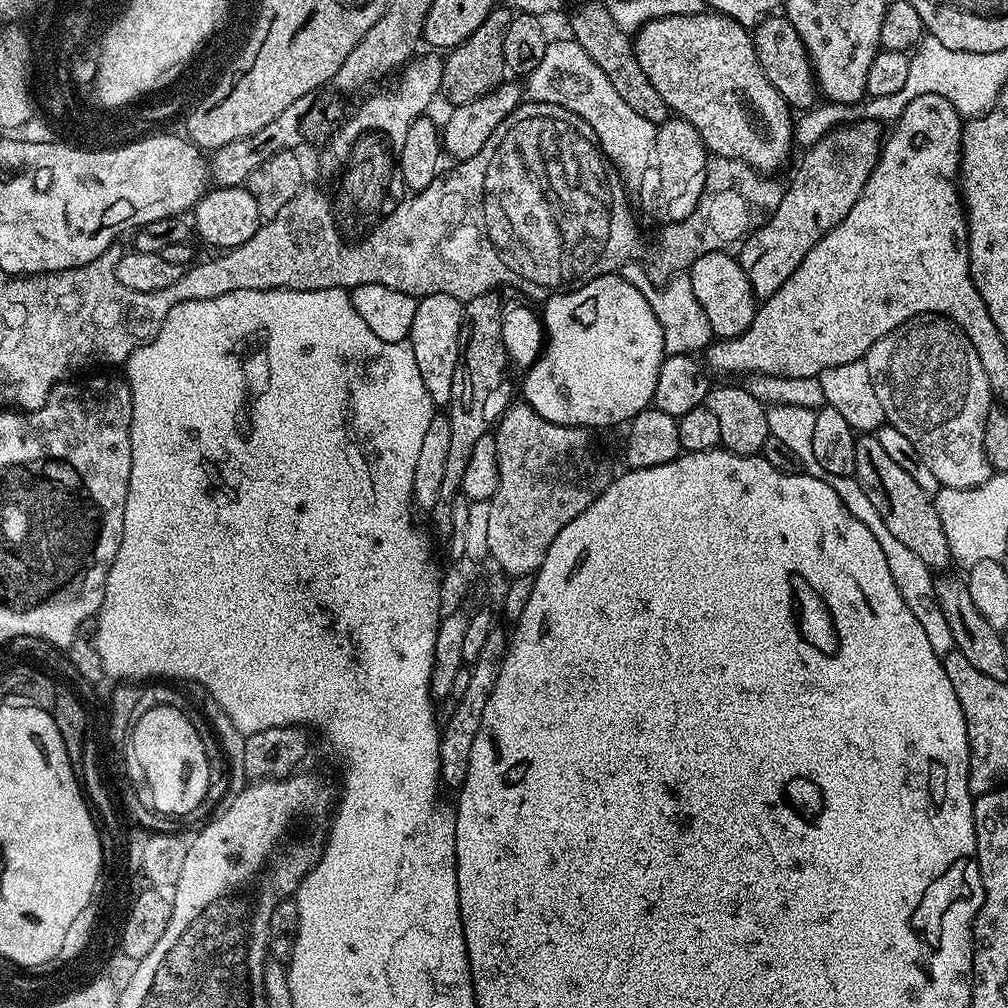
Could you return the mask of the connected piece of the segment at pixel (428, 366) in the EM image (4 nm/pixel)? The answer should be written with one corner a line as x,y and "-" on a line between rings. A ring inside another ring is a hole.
430,294
429,296
422,296
417,299
416,309
414,310
414,322
410,326
408,331
408,340
414,350
414,362
418,362
418,374
422,374
422,382
426,386
426,390
430,394
433,405
446,406
450,402
450,390
454,386
454,374
456,373
456,367
458,366
458,358
460,357
460,327
464,321
464,304
458,298
454,298
450,294

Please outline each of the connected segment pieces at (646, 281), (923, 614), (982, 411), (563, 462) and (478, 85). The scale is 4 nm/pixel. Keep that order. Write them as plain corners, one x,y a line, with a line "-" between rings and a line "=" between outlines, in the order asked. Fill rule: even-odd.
629,262
624,265
622,275
626,282
630,282
650,302
654,314
658,318
658,326
662,326
664,350
668,356
687,356
696,354
699,348
707,349
713,343
712,327
702,310
698,306
698,298
694,298
694,286
691,275
676,274
665,288
655,288
643,263
=
850,478
850,490
838,490
836,493
842,498
846,510
850,510
850,514
854,514
854,518
858,518
858,522
862,522
870,530
870,534
874,534
874,538
878,538
878,546
882,546
882,554
886,554
886,566
890,566
890,574
894,574
894,586
898,586
898,594
902,594
906,606
910,606
910,614
914,614
914,618
918,618
918,623
922,625
922,630
926,630
930,646
934,646
934,650
941,654
953,651
950,622
946,620
946,614
942,614
942,606
938,606
933,569
929,568
926,562
922,562
922,558
918,558
914,550
902,546
902,542
898,542
898,538
890,534
890,530
886,530
882,514
874,510
870,498
866,498
862,486
857,484
855,479
=
943,314
915,316
890,334
878,338
864,355
863,362
866,370
870,370
874,394
878,394
878,402
882,402
885,421
902,430
902,434
914,442
914,450
918,450
922,462
930,466
941,486
974,488
994,475
983,448
984,430
993,411
994,397
986,370
970,338
957,324
=
526,402
509,403
504,409
495,429
496,453
498,454
498,470
500,477
496,483
496,492
489,503
489,525
487,539
488,556
498,568
509,577
531,576
542,566
546,558
546,550
550,550
550,542
566,526
566,522
574,522
590,502
594,502
608,489
610,475
608,464
600,457
596,444
592,441
593,433
584,426
555,424
544,420
=
493,7
486,22
482,22
482,26
478,26
478,30
470,34
470,38
466,38
457,48
451,49
443,57
442,92
445,97
448,95
449,105
474,102
505,79
502,42
506,38
506,30
513,17
513,13
507,7
505,8

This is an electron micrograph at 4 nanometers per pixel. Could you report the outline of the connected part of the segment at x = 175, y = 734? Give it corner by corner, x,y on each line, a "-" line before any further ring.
156,708
146,711
142,715
136,725
130,728
130,734
136,739
136,756
140,756
140,764
144,764
144,772
148,772
148,780
152,780
152,792
156,792
156,809
157,813
164,815
164,818
179,818
190,814
202,802
202,798
206,794
206,786
210,782
210,766
206,762
206,750
204,749
205,737
200,737
200,732
186,718
187,715
183,711
172,708

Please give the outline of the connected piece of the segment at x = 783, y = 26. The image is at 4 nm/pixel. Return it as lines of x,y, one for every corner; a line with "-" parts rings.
773,14
765,16
755,28
751,29
752,45
756,51
758,62
766,74
766,78
782,94
789,106
796,110
807,110
818,100
816,76
812,72
812,64
808,60
808,51
798,38
798,30
788,21
787,15

